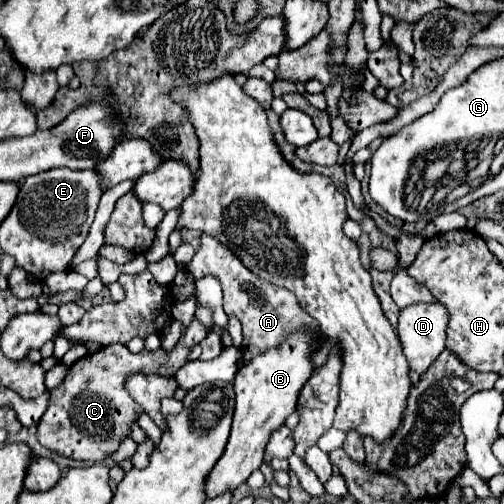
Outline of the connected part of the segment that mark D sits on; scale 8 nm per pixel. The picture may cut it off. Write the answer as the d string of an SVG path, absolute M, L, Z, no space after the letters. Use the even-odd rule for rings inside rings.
M433 301L433 303L417 303L417 305L407 305L401 309L399 315L399 339L403 343L403 353L407 357L407 363L413 371L423 373L427 367L437 359L437 355L445 349L445 329L449 323L449 313L447 307Z

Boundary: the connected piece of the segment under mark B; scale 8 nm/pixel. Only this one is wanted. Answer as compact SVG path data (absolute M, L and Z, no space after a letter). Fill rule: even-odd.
M293 333L283 341L279 349L269 349L263 357L255 357L249 365L245 363L233 381L237 405L233 415L233 427L223 455L217 459L213 469L205 479L207 499L219 497L223 493L235 491L247 481L251 471L259 469L263 463L265 445L275 429L279 429L285 419L295 411L299 391L311 377L311 353L317 349L317 337L309 333Z

